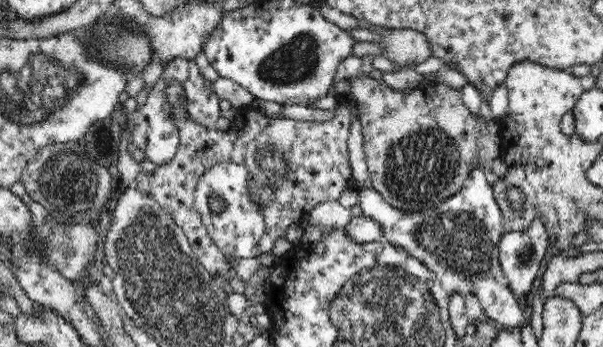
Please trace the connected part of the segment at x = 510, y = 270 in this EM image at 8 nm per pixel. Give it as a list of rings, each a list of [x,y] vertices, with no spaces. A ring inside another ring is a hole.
[[[534,220],[527,230],[503,233],[499,250],[507,284],[517,301],[521,300],[531,292],[543,258],[551,252],[543,221]]]

